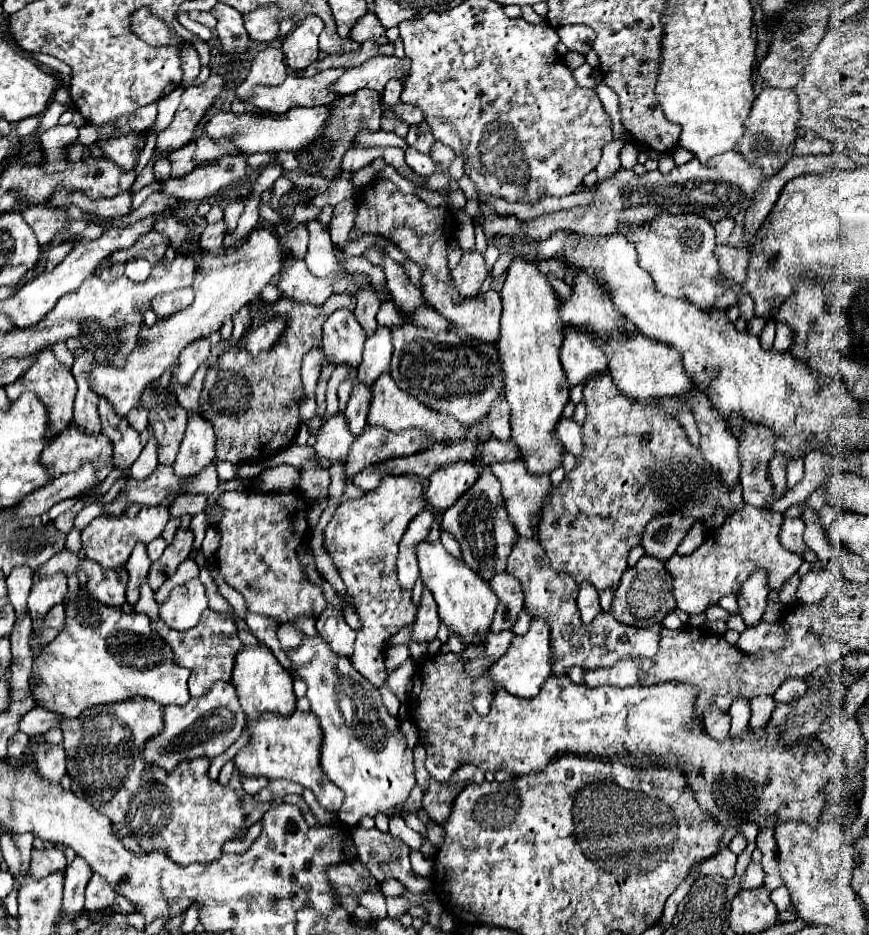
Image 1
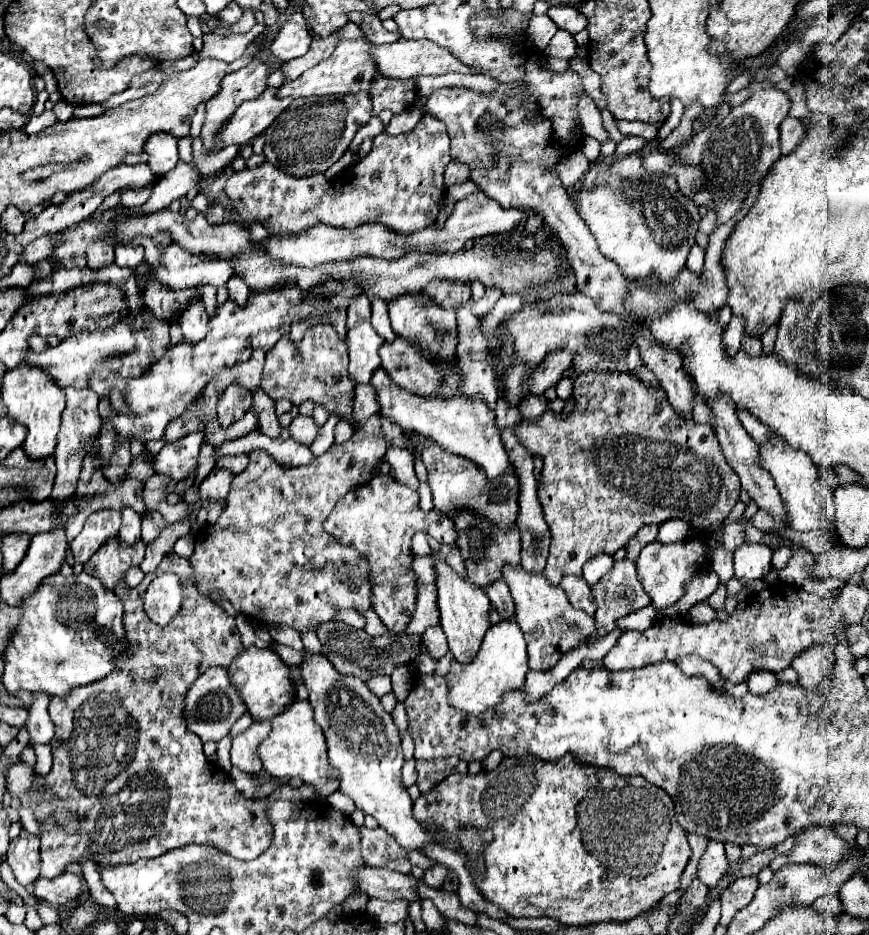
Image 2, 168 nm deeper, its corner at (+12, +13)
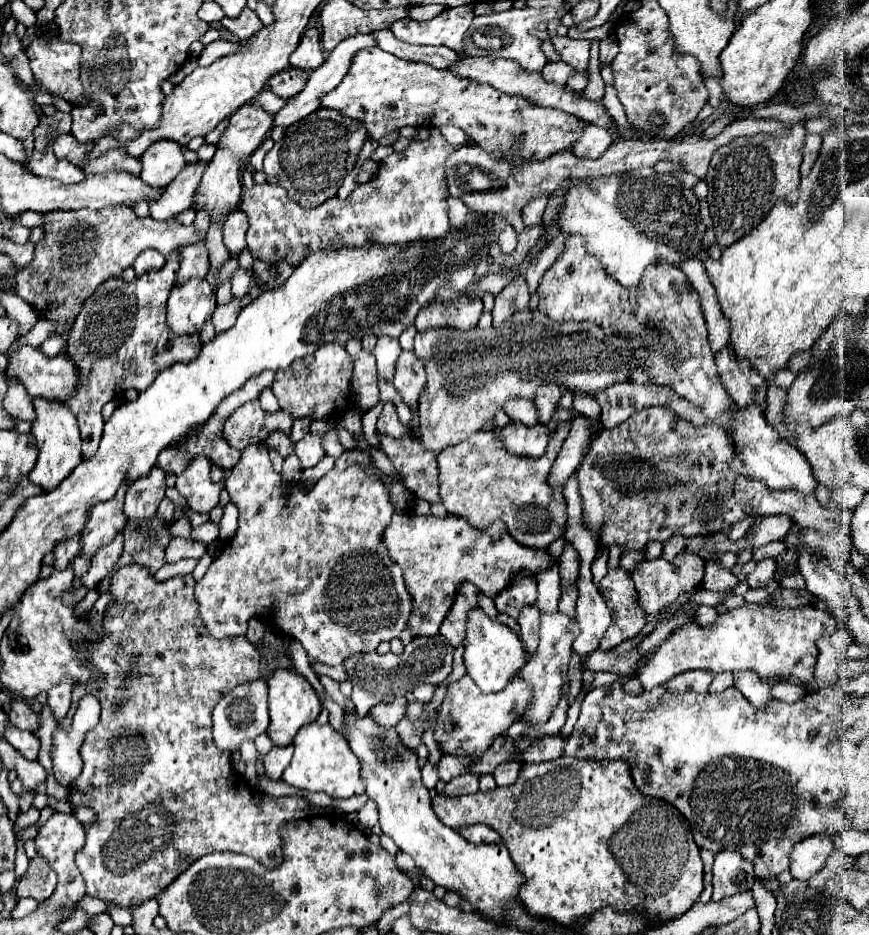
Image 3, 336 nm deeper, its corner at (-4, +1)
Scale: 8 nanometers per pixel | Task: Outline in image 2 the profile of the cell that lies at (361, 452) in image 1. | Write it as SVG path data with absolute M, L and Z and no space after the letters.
M374 414L354 430L354 436L348 442L334 444L308 466L284 468L264 450L250 452L246 470L232 480L222 514L210 528L200 530L196 536L196 550L190 556L190 564L200 594L208 598L210 592L218 592L228 598L238 612L266 624L288 624L298 632L316 630L320 622L334 620L336 610L370 608L372 594L366 560L354 548L342 548L342 544L332 540L332 536L324 532L322 522L346 492L370 478L376 460L380 460L386 450L388 442L382 432L382 418L380 414Z

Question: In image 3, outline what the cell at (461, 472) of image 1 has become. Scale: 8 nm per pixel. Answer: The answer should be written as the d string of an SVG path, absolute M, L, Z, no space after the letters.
M562 422L550 434L548 448L540 458L508 454L492 432L476 432L470 440L446 448L438 456L442 504L450 514L466 518L476 528L484 530L494 520L504 520L516 542L530 548L548 548L566 534L566 500L562 488L548 484L548 476L568 432L570 422Z

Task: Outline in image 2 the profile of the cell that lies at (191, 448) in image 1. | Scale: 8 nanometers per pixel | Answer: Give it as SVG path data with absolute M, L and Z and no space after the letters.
M192 432L182 436L180 440L166 442L166 446L154 458L154 470L160 474L168 474L174 480L182 480L196 468L202 440L202 432Z

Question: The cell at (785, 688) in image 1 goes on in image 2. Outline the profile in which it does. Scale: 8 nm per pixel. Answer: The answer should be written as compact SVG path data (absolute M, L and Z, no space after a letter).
M754 672L746 680L746 684L752 694L768 694L770 690L774 690L778 686L778 678L772 672Z

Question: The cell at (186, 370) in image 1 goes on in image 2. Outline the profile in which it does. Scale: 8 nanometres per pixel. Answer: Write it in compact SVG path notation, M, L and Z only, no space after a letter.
M192 304L184 310L180 316L180 330L182 330L182 340L188 344L196 344L206 336L206 326L208 326L208 314L204 310L204 304Z

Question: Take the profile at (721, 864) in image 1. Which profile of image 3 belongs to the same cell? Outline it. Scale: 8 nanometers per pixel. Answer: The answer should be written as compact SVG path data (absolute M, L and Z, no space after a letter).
M718 852L714 860L714 896L712 900L722 900L738 892L748 892L756 880L754 868L738 852Z

